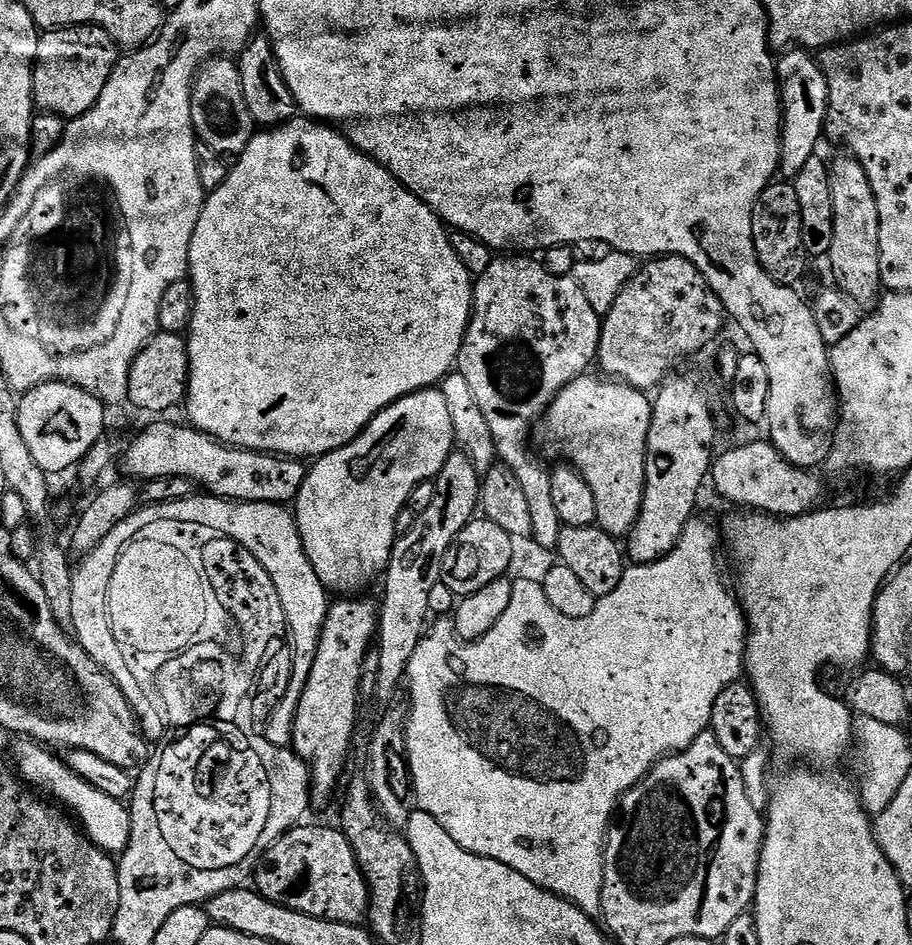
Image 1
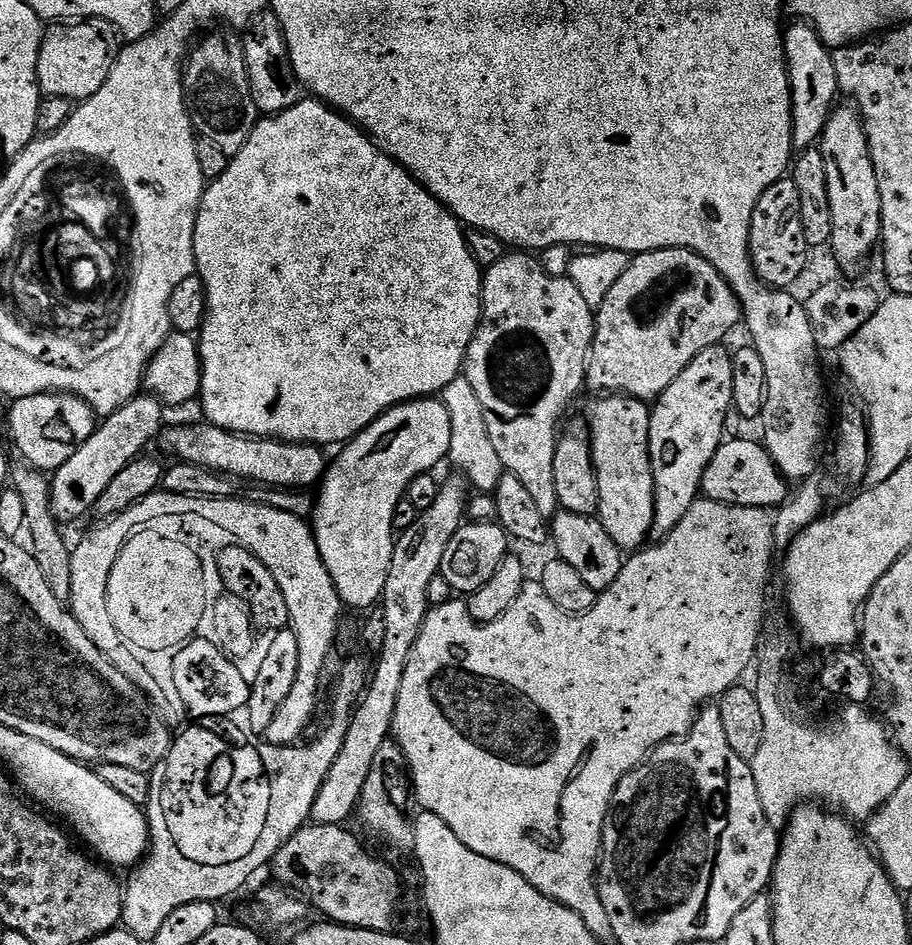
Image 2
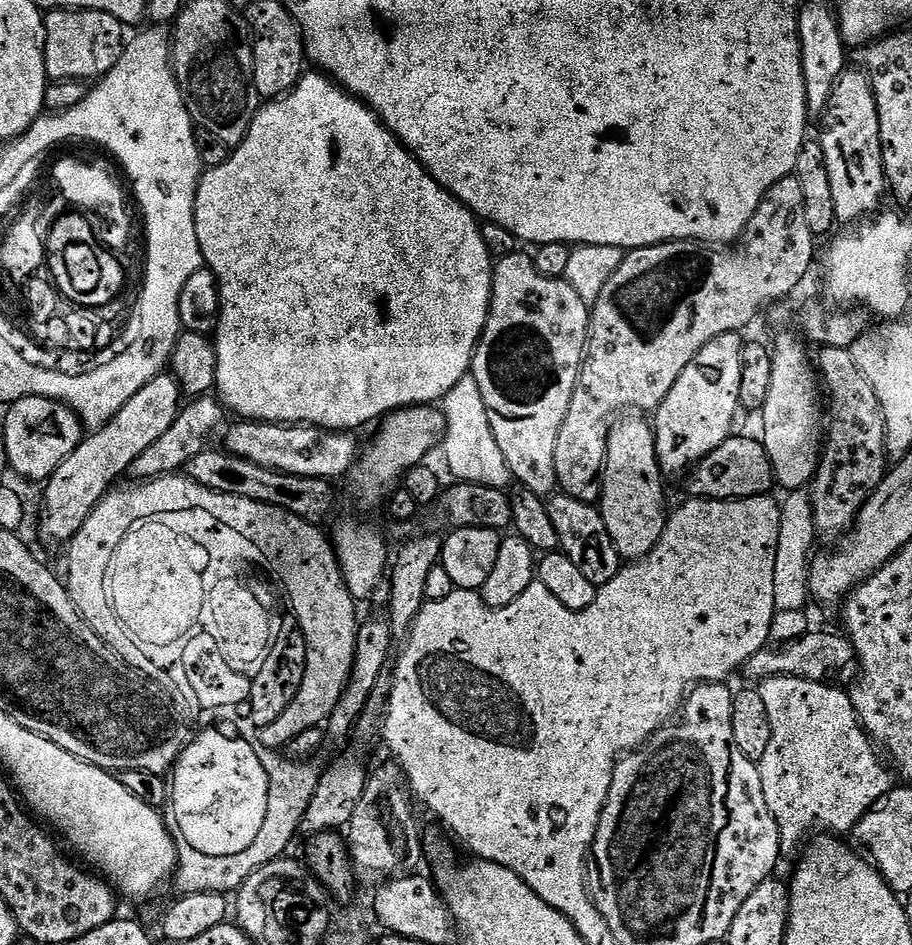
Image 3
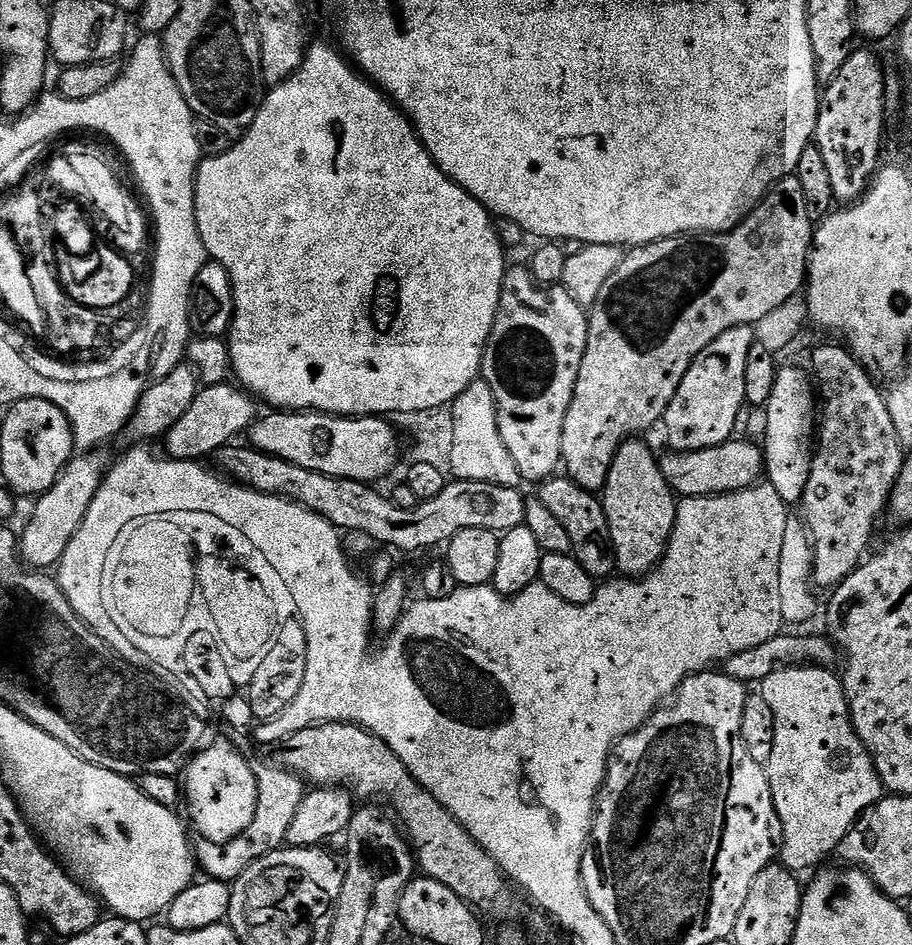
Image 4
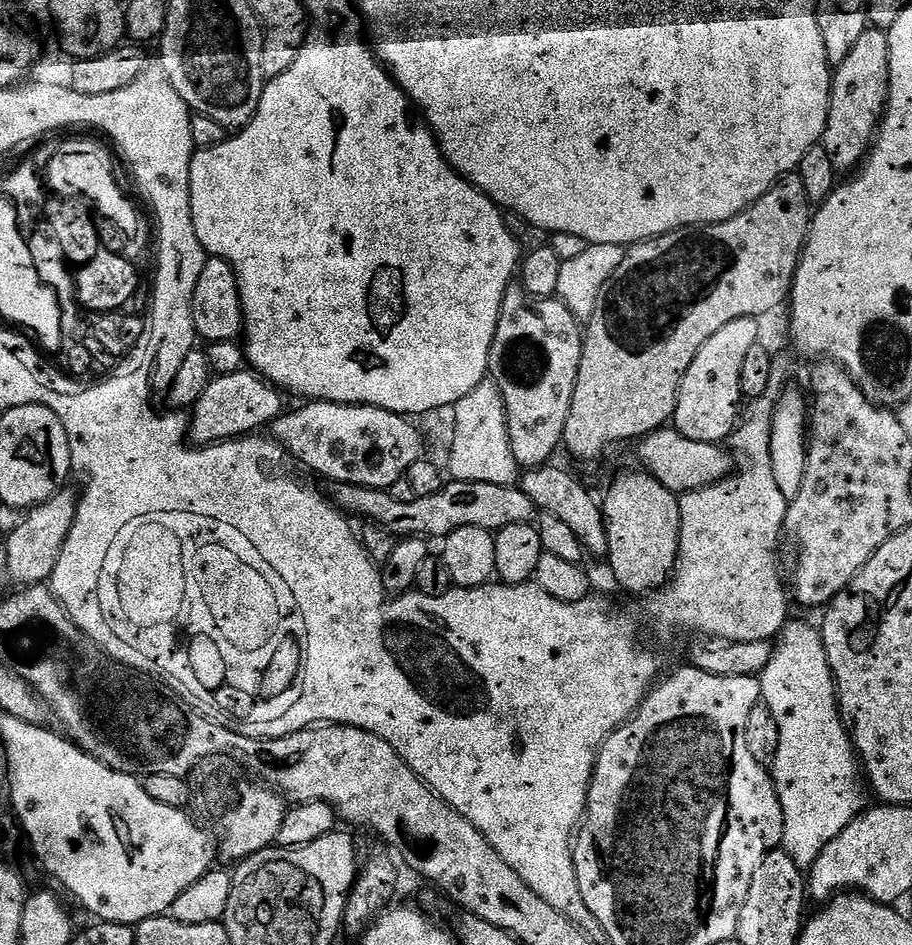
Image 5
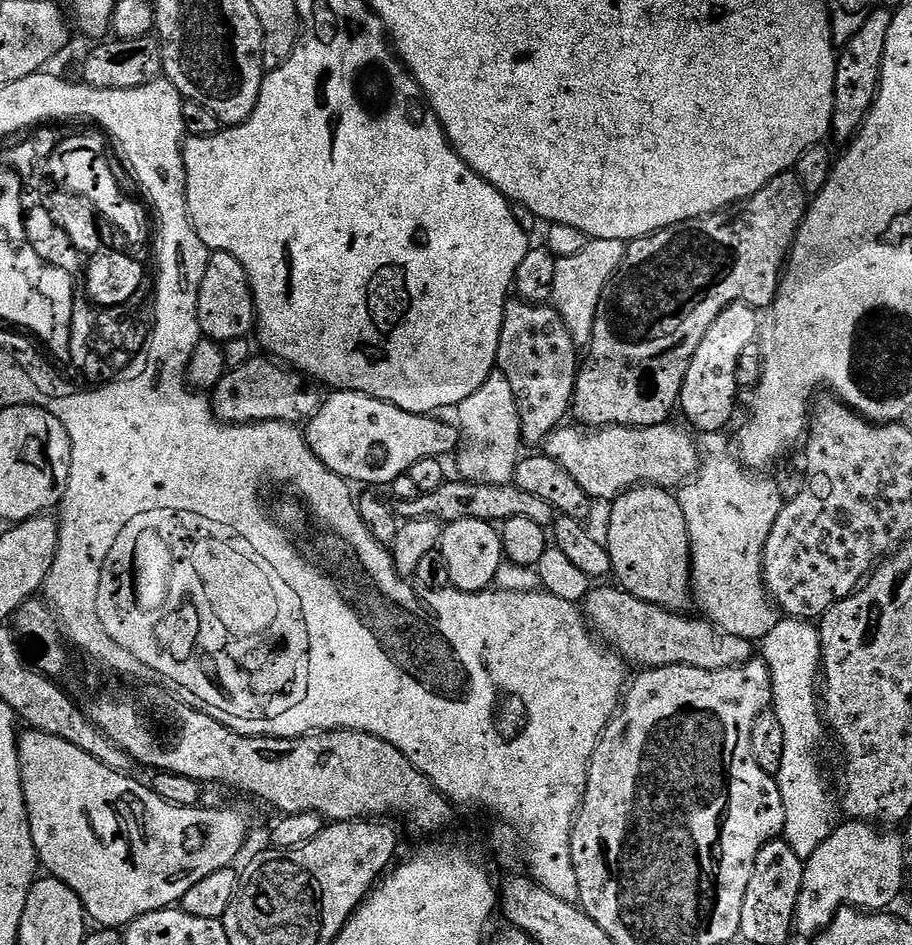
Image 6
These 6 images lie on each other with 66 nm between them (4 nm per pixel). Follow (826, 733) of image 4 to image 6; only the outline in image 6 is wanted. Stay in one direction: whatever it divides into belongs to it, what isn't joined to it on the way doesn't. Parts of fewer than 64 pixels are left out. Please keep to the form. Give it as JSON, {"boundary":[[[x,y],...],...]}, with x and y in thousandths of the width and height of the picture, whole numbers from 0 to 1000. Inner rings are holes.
{"boundary":[[[867,654],[852,655],[842,670],[839,671],[836,685],[836,697],[842,705],[842,712],[846,719],[845,752],[850,753],[853,764],[857,768],[860,793],[857,806],[853,818],[855,843],[860,850],[860,879],[859,892],[867,905],[885,908],[893,904],[897,895],[907,887],[914,875],[912,869],[912,847],[908,843],[908,834],[904,831],[904,817],[899,814],[899,804],[895,795],[906,780],[906,767],[901,761],[901,749],[897,744],[897,710],[899,705],[899,667],[891,657],[871,656]]]}

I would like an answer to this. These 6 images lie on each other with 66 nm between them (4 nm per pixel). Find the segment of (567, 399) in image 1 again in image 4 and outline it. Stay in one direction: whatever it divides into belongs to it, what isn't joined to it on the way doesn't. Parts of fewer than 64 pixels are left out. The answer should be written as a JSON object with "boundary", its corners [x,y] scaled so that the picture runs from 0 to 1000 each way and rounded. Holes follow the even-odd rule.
{"boundary":[[[705,465],[685,466],[683,472],[675,477],[667,498],[667,509],[660,517],[660,532],[671,570],[671,584],[675,587],[675,605],[689,612],[708,610],[723,598],[732,580],[735,565],[739,561],[743,532],[742,526],[726,502],[721,483],[718,483],[702,466]]]}

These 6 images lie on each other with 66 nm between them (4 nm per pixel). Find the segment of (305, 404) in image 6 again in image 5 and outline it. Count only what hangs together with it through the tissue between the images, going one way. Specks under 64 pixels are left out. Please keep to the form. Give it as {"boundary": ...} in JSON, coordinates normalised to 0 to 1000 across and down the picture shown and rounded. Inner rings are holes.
{"boundary":[[[270,387],[257,396],[237,398],[226,408],[226,413],[221,413],[221,421],[217,421],[217,425],[208,433],[205,465],[212,471],[227,472],[269,460],[268,449],[293,452],[310,439],[309,421],[310,416],[302,407]]]}

